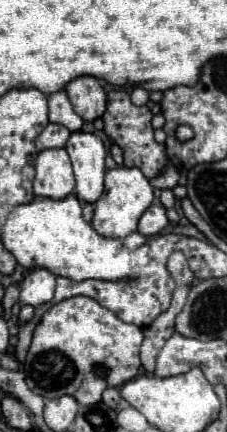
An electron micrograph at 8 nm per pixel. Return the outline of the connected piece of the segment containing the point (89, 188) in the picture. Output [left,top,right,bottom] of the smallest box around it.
[67,132,105,202]

